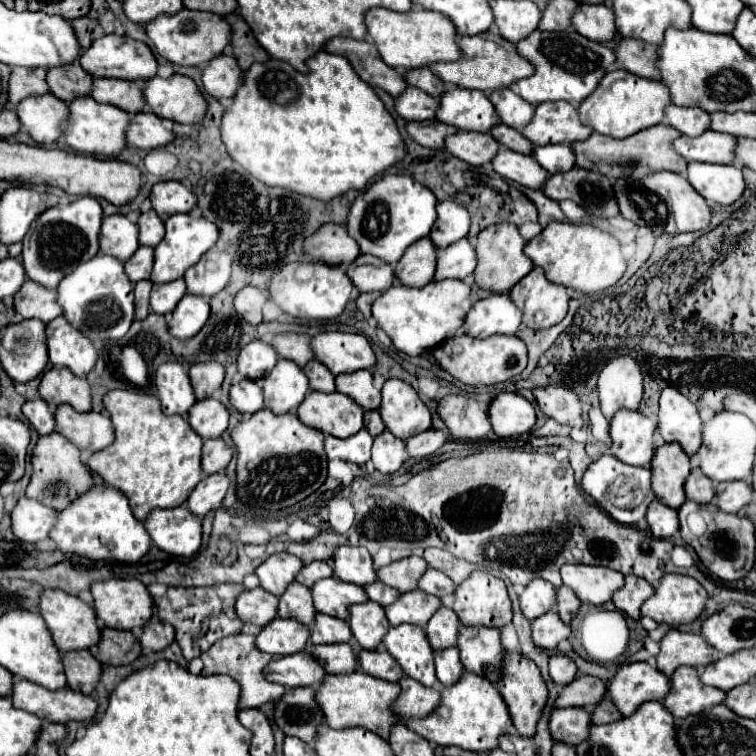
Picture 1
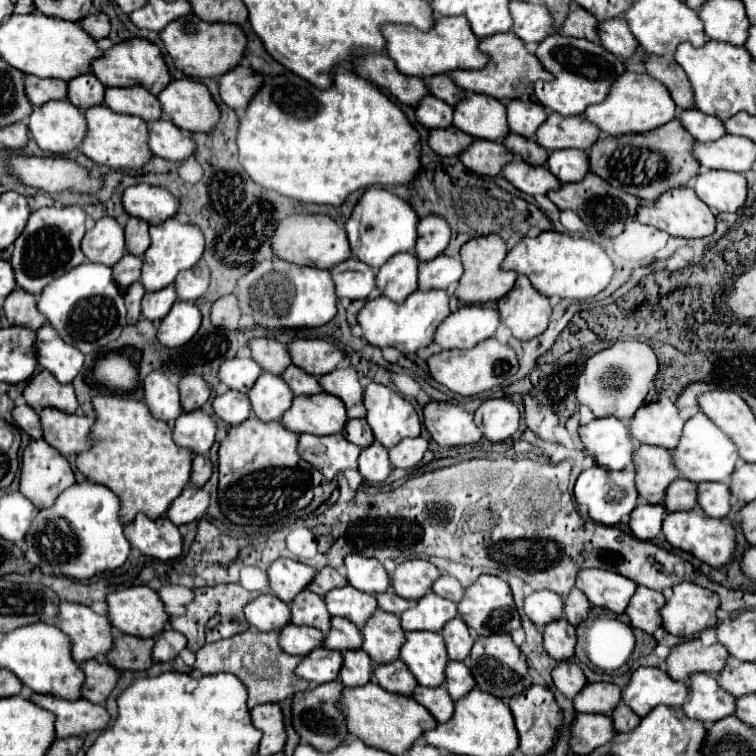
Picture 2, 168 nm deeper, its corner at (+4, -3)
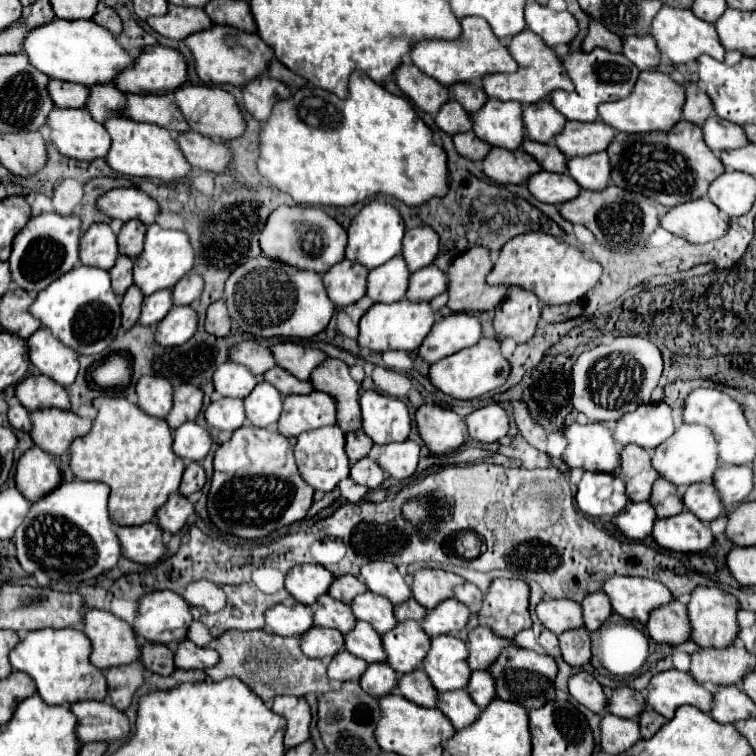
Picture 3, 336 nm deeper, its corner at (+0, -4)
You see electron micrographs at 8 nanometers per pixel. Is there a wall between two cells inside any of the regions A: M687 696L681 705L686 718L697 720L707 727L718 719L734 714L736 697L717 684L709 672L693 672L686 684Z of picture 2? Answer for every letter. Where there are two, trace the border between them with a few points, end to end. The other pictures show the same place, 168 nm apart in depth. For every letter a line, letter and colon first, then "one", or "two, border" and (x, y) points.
A: one

